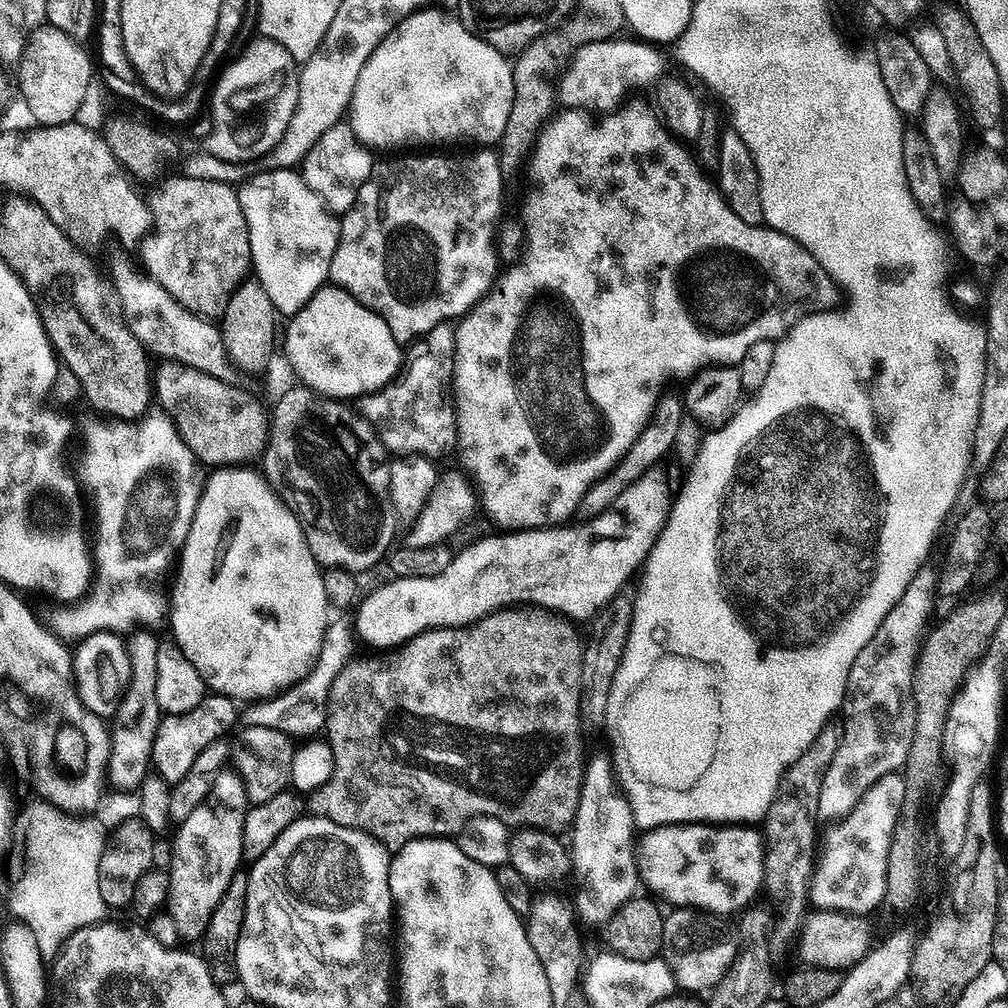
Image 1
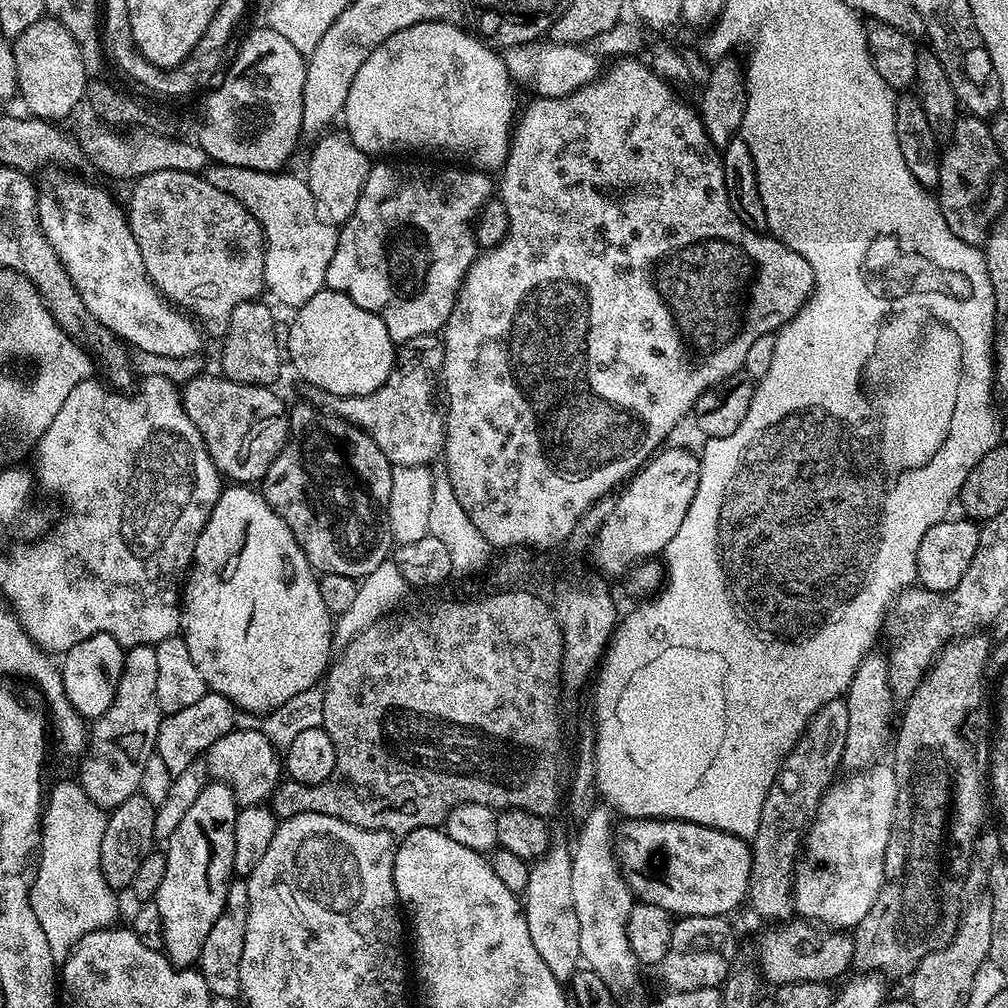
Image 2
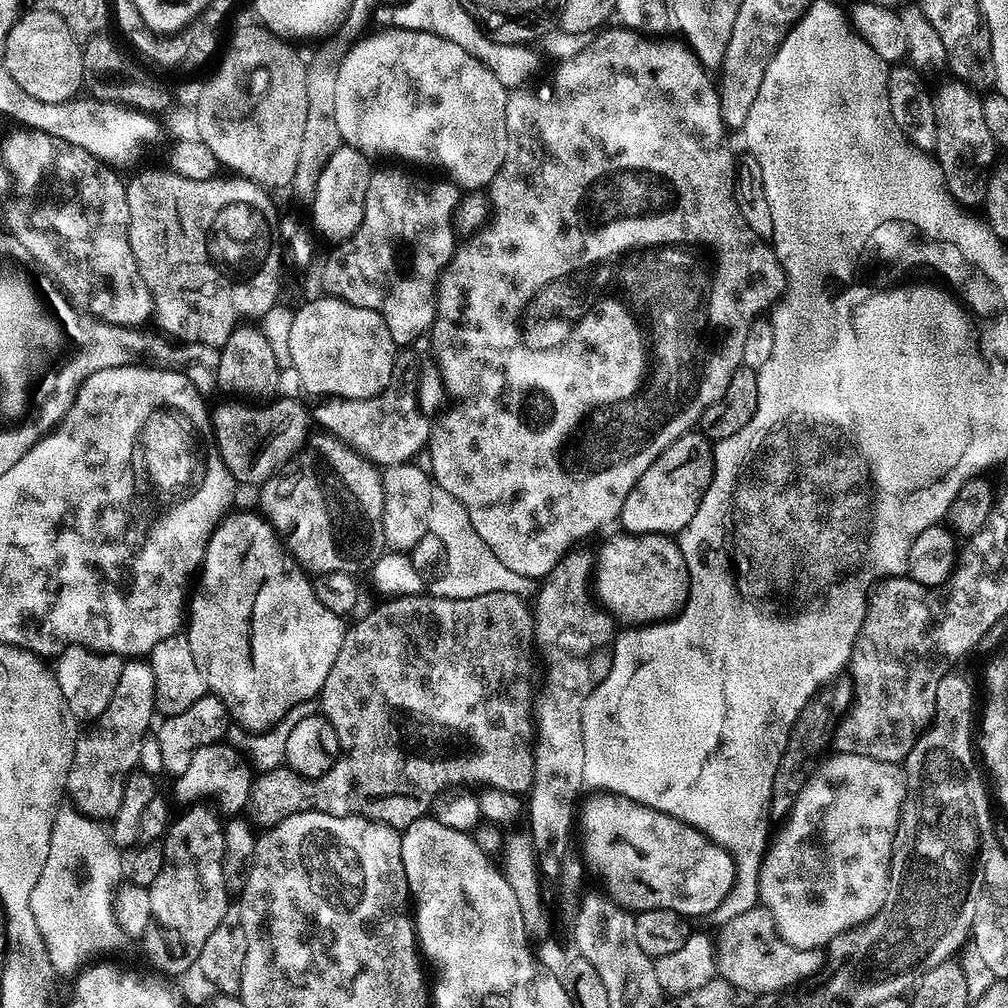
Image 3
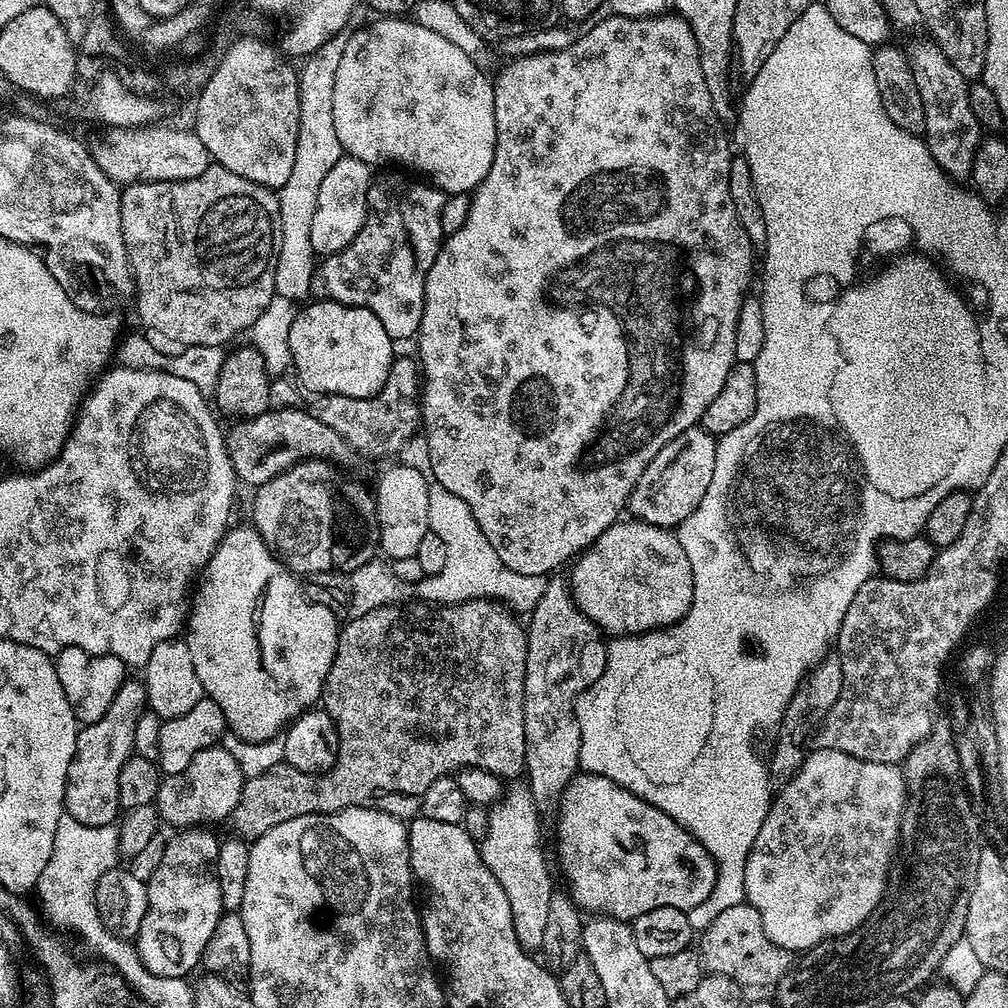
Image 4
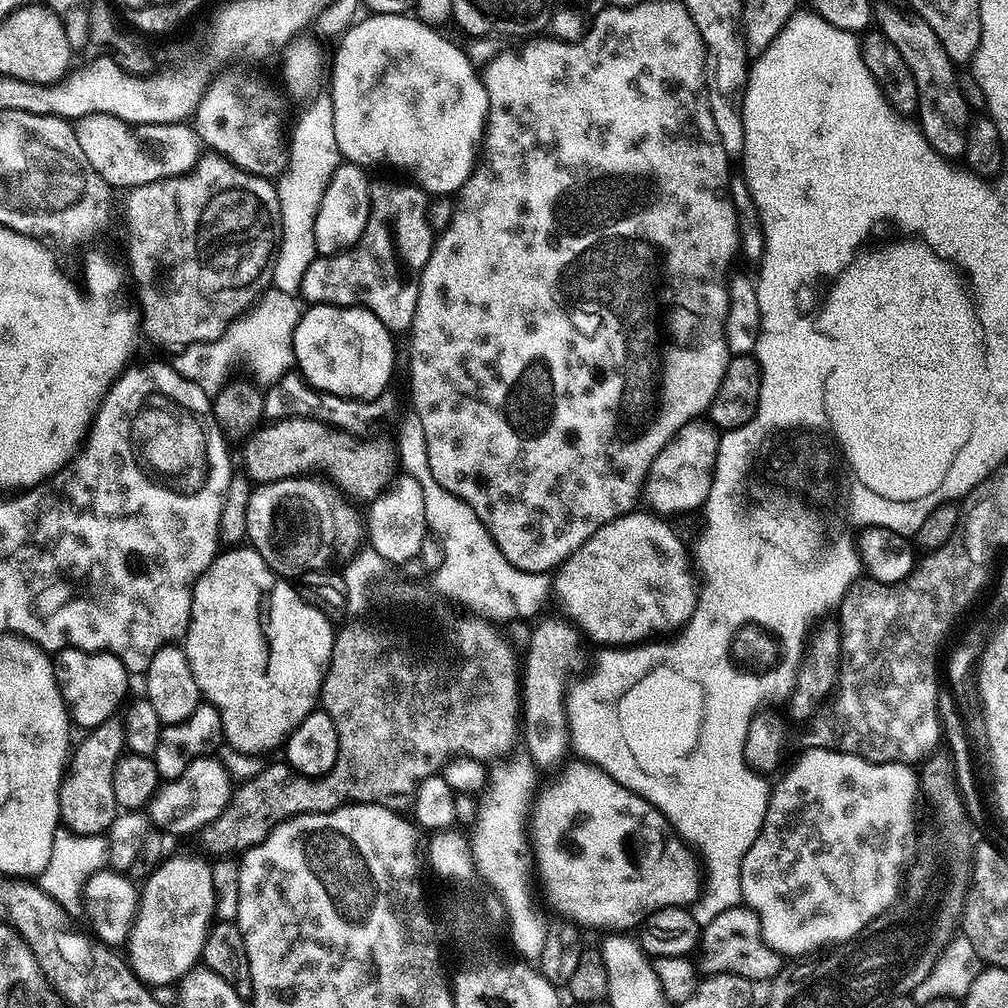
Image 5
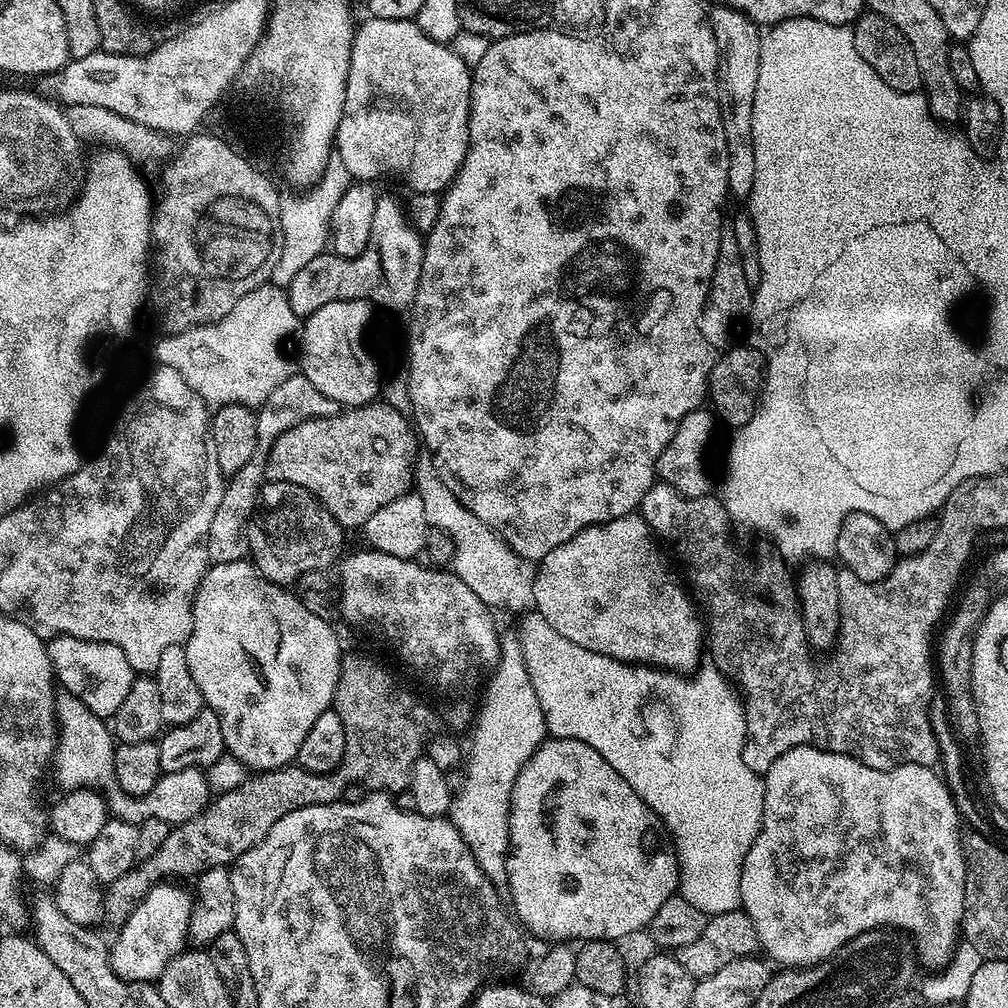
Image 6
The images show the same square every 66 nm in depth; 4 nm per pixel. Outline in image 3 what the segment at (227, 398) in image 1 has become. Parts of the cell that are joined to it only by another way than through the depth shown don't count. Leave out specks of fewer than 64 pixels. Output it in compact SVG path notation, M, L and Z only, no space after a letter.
M277 398L273 404L251 408L248 402L220 404L212 412L212 432L216 435L215 451L237 485L259 486L275 476L301 451L308 440L310 412L296 400Z

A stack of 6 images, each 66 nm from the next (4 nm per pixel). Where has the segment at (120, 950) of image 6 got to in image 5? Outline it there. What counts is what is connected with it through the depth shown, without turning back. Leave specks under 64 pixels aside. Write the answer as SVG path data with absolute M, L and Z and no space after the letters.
M170 856L161 859L155 870L143 881L139 889L136 916L132 920L126 941L126 959L132 971L144 984L152 988L179 981L189 969L199 963L216 910L212 864L207 859L198 860L192 856Z

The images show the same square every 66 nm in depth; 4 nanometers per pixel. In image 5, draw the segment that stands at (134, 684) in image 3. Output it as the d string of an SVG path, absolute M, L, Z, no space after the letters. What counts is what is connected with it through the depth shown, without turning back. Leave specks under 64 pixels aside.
M115 719L91 729L80 745L75 745L66 768L66 775L60 781L58 806L60 824L69 832L78 835L99 836L107 833L118 815L118 805L114 798L114 766L125 751L124 734Z

